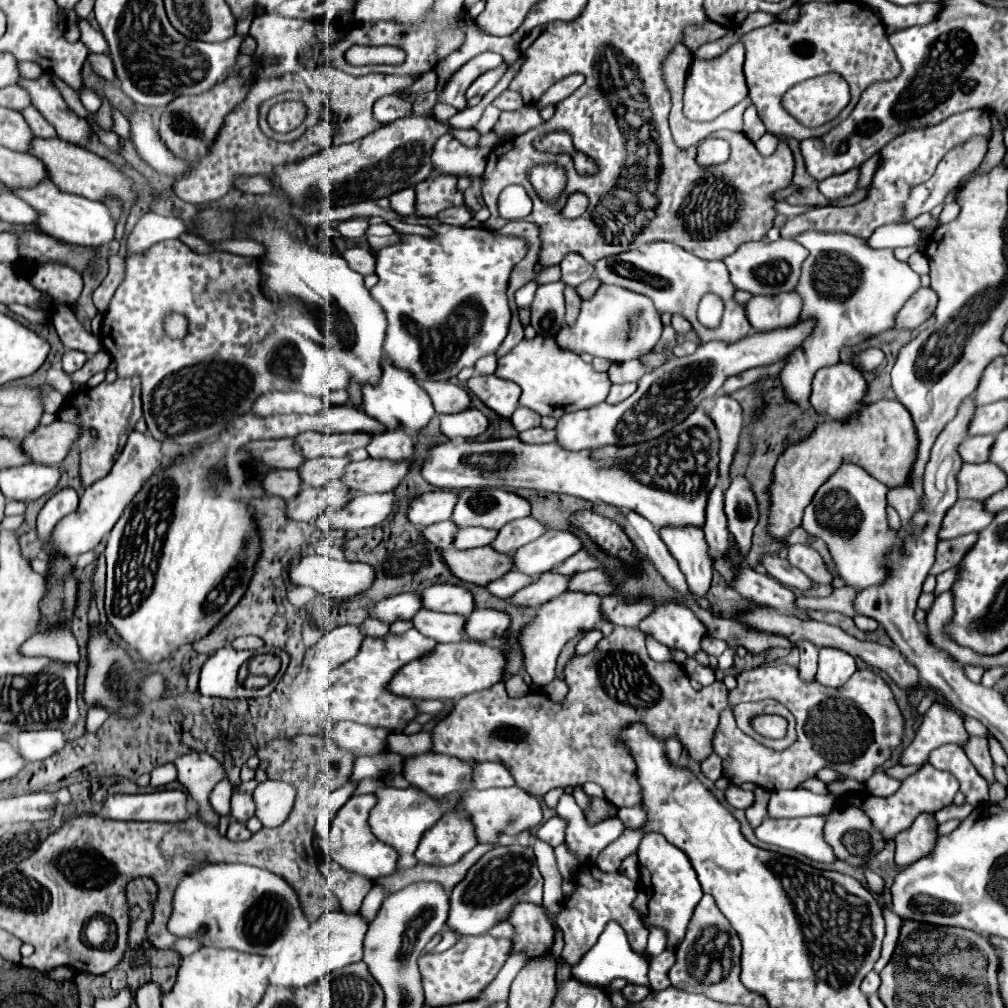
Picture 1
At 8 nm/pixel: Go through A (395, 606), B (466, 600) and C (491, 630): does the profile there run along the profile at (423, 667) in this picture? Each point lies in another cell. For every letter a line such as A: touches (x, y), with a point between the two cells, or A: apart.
A: apart
B: apart
C: touches (475, 641)

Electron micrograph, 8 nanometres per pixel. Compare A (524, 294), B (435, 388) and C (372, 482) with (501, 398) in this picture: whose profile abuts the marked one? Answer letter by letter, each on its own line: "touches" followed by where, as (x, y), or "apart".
A: apart
B: touches (467, 389)
C: apart

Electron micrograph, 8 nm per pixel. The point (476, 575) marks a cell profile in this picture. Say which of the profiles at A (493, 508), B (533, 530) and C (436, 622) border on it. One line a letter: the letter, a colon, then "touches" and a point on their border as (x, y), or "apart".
A: apart
B: touches (497, 551)
C: apart

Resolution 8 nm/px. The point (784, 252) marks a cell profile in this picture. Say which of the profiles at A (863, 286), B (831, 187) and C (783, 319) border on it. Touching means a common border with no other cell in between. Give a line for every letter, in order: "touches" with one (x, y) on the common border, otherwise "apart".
A: touches (802, 262)
B: apart
C: touches (773, 294)

